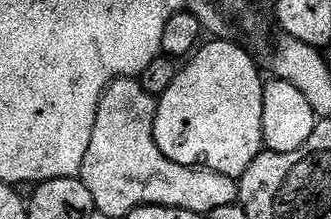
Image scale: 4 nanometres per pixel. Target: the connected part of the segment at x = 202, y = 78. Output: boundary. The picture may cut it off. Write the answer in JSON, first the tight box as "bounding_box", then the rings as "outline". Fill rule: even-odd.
{"bounding_box":[152,40,264,176],"outline":[[[210,40],[199,45],[188,61],[179,69],[172,88],[157,99],[158,110],[152,115],[154,143],[168,160],[181,166],[201,164],[215,174],[241,176],[256,155],[263,153],[262,144],[262,87],[264,78],[258,75],[258,66],[246,50],[234,42]]]}

